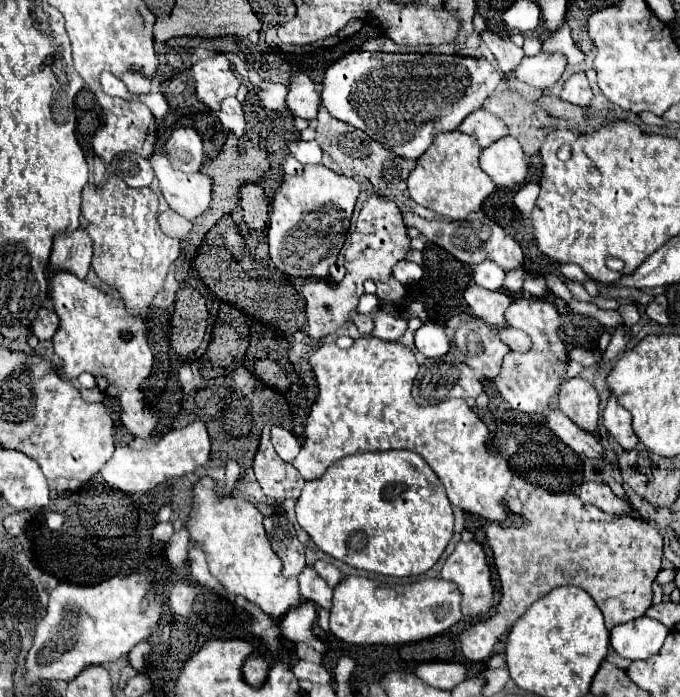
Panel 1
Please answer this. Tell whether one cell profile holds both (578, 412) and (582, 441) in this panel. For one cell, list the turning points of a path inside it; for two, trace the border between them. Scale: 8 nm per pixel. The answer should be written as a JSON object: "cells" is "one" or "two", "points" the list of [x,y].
{"cells":"two","points":[[558,409],[577,424],[579,428],[596,435]]}

